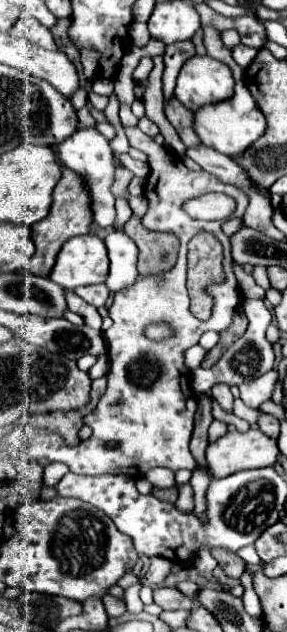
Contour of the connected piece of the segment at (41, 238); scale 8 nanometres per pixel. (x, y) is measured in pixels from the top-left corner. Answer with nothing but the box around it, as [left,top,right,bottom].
[25,165,93,277]

